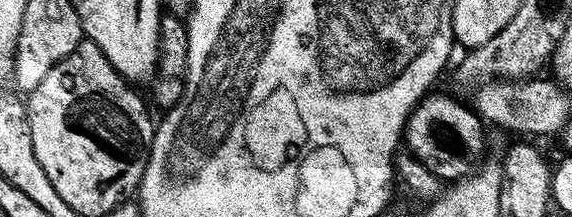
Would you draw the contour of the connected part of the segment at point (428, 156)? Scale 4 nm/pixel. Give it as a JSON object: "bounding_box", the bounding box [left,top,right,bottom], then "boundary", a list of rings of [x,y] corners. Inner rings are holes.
{"bounding_box":[406,94,486,184],"boundary":[[[435,94],[425,98],[408,119],[406,146],[416,153],[417,160],[428,169],[425,171],[455,184],[481,165],[486,126],[471,105],[463,106],[444,94]]]}

